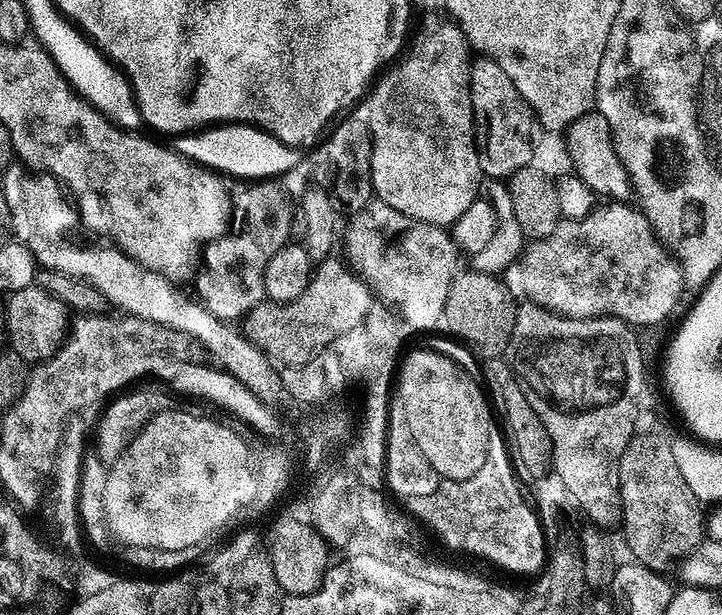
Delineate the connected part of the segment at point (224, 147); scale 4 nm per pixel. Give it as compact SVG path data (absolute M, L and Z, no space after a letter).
M249 124L213 125L200 131L177 135L175 140L176 151L188 160L220 174L226 172L242 176L245 180L270 180L281 177L304 157L295 145L282 143L279 138L264 129Z

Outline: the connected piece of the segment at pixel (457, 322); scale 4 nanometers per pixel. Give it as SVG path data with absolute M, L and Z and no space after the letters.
M461 270L456 273L456 278L452 283L450 288L450 294L446 296L446 306L444 307L444 318L442 321L443 327L448 327L450 331L453 332L454 335L457 336L460 340L465 340L468 344L473 344L474 347L477 348L478 351L481 352L481 357L487 358L489 356L498 356L503 357L505 353L509 351L511 342L512 342L512 331L514 330L514 322L516 321L516 310L518 307L517 301L512 301L512 297L514 297L514 292L507 287L505 281L501 279L499 275L492 275L490 273L482 273L475 272L473 270Z

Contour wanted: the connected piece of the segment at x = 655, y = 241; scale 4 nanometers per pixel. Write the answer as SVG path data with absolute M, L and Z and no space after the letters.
M626 202L598 206L585 219L561 219L546 239L533 241L525 251L527 282L524 292L533 303L568 317L614 316L635 328L664 321L676 308L684 288L685 271L681 261L663 244L648 215Z

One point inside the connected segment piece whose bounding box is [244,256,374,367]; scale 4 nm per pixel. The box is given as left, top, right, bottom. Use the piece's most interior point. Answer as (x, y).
(337, 300)

